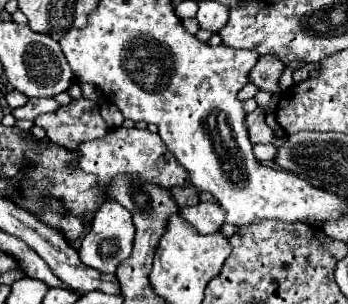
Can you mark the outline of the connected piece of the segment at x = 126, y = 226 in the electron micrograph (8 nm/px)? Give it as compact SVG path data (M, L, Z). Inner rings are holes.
M106 201L102 205L92 221L90 233L82 241L80 249L80 259L88 259L88 267L98 267L102 273L114 273L118 265L128 257L132 251L132 239L134 239L134 225L132 225L132 215L116 201Z

